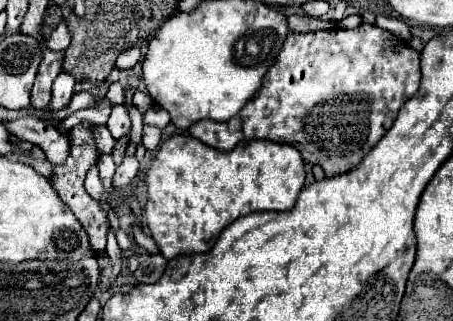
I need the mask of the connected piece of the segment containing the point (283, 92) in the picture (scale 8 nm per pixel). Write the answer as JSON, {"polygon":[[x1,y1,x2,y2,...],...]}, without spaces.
{"polygon":[[362,23,356,29,328,29,316,33,290,31,290,37,282,47,282,55,278,55,274,69,270,69,266,83,262,83,262,91,258,91,258,95,238,115,234,115,234,119,226,123,214,123,210,119,198,121,190,127,190,135,220,151,230,151,240,141,250,139,288,143,298,147,306,163,320,165,326,177,332,179,362,163,370,149,390,129,400,107,418,93,420,79,420,53,378,25]]}

